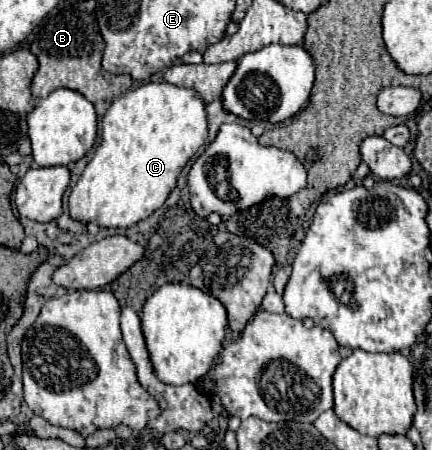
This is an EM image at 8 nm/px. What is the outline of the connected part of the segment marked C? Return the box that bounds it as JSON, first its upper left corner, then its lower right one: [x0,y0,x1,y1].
[68,82,206,228]

